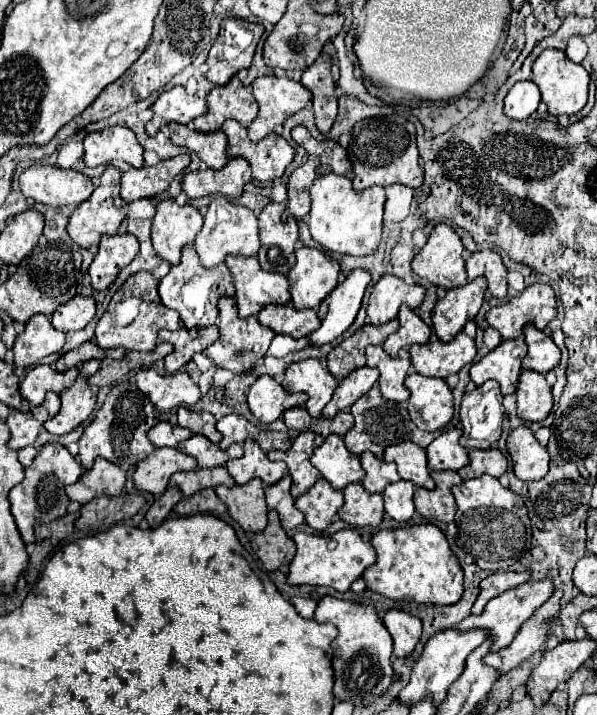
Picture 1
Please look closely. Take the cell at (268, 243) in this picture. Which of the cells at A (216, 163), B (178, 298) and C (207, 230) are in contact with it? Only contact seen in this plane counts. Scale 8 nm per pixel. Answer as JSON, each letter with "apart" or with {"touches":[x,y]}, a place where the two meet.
{"A":"apart","B":"apart","C":{"touches":[259,246]}}

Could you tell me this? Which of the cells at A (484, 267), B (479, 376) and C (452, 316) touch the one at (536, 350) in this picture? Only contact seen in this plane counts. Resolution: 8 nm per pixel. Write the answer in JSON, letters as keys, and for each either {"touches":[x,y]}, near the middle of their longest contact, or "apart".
{"A":"apart","B":{"touches":[526,353]},"C":"apart"}

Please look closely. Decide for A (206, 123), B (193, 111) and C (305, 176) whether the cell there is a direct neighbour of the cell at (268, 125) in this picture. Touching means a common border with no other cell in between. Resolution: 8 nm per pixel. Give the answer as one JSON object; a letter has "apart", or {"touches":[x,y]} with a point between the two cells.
{"A":{"touches":[256,102]},"B":"apart","C":"apart"}

